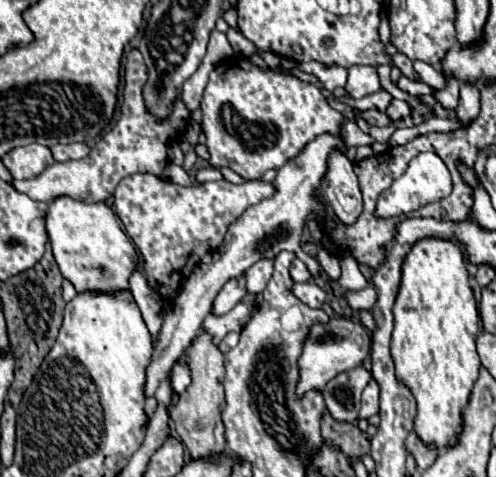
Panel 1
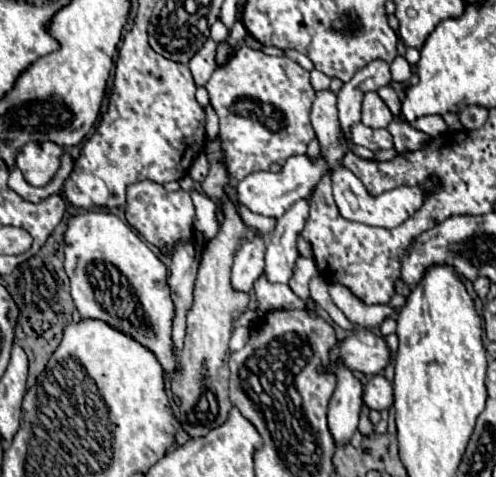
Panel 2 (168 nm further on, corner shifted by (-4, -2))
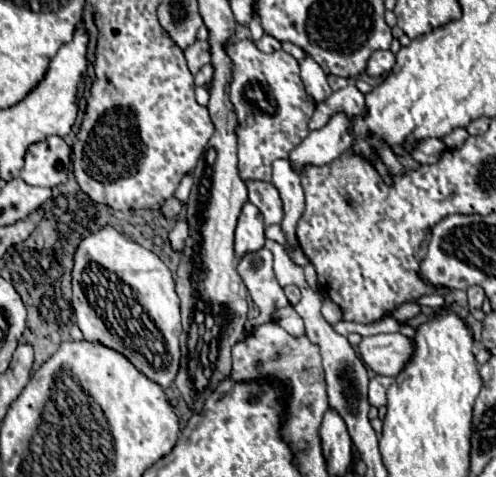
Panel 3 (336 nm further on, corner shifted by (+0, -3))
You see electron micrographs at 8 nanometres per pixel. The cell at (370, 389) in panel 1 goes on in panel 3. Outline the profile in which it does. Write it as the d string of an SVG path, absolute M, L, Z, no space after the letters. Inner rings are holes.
M376 375L370 379L370 387L368 387L368 401L374 407L382 407L386 405L386 389L394 383L392 377L384 377L384 375Z

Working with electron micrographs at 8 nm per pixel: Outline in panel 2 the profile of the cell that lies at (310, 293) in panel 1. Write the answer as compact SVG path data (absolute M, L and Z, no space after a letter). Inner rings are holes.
M260 274L254 282L254 292L260 302L262 312L272 310L290 310L290 308L304 308L306 300L300 300L288 284L272 284L268 282L266 274Z

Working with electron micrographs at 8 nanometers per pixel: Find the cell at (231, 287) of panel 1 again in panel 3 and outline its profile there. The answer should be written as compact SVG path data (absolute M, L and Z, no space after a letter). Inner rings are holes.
M246 203L242 207L238 227L236 227L236 245L234 245L236 259L240 261L246 253L262 249L264 241L266 241L266 237L264 237L262 215L252 203Z

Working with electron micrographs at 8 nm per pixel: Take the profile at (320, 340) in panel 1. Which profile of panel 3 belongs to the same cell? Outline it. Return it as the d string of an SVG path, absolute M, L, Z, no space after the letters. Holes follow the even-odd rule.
M400 333L364 337L358 345L358 353L364 365L374 373L396 377L412 355L412 339Z

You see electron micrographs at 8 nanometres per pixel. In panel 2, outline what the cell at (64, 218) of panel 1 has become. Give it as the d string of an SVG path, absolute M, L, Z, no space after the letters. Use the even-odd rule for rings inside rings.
M86 212L82 216L74 216L74 220L68 222L68 230L64 236L64 254L64 268L70 278L72 300L82 320L102 320L114 330L134 338L158 358L166 374L172 374L176 368L178 352L172 346L174 302L170 296L166 264L138 238L136 232L132 232L126 222L108 212Z

